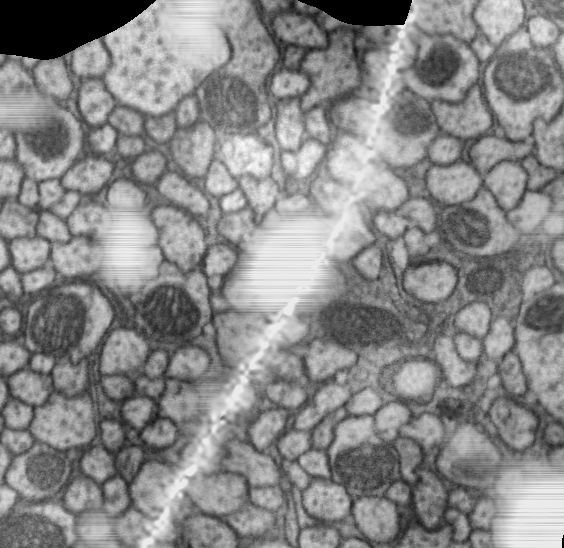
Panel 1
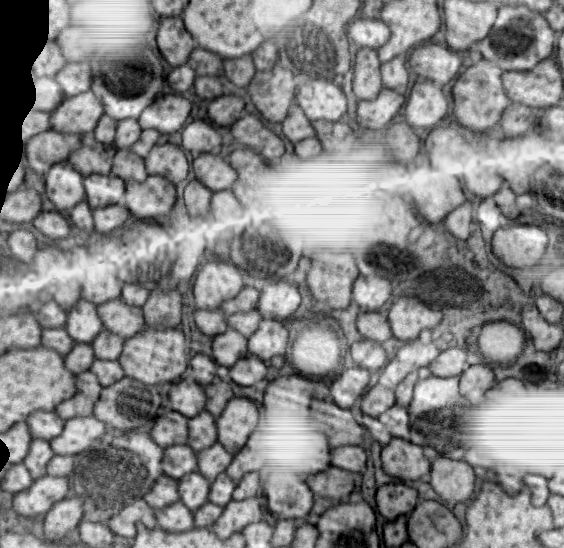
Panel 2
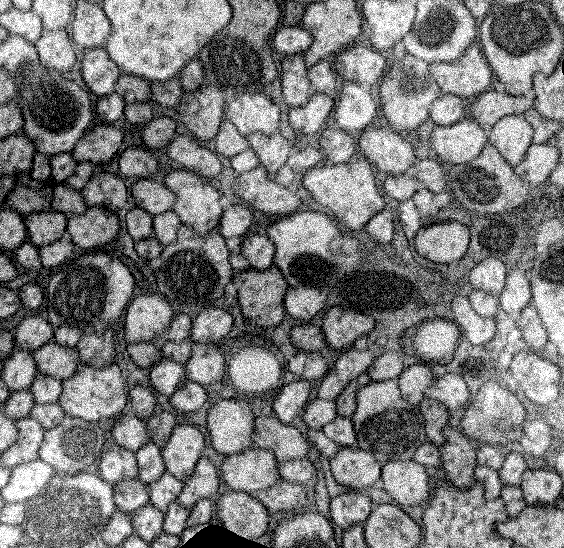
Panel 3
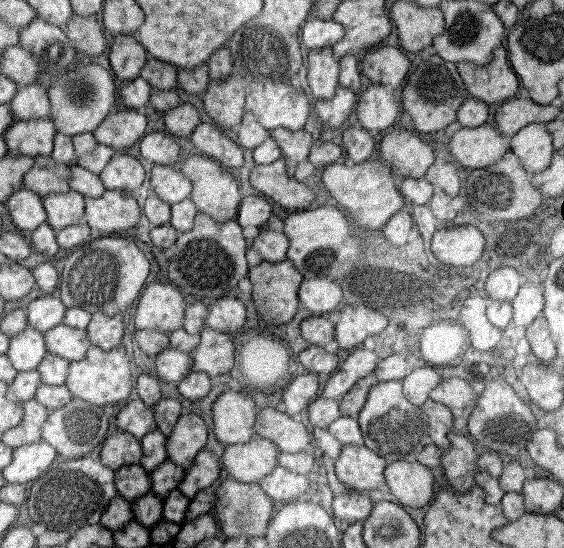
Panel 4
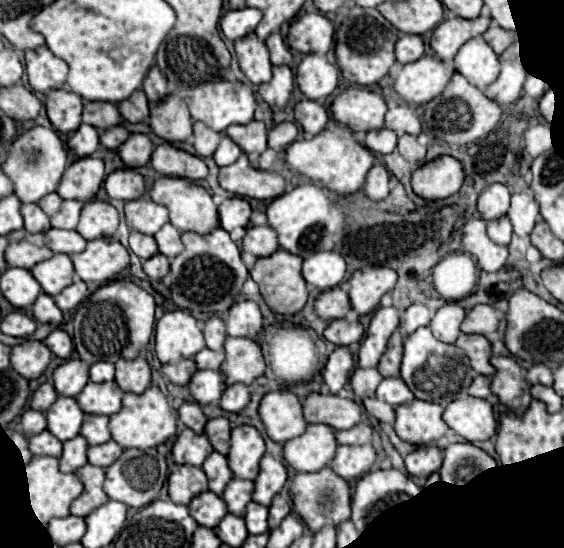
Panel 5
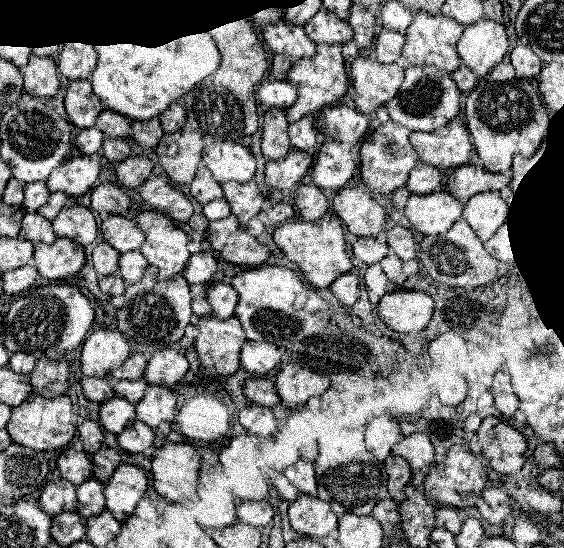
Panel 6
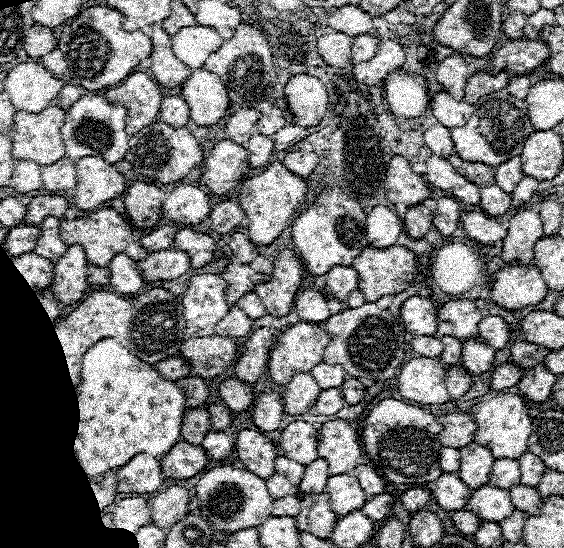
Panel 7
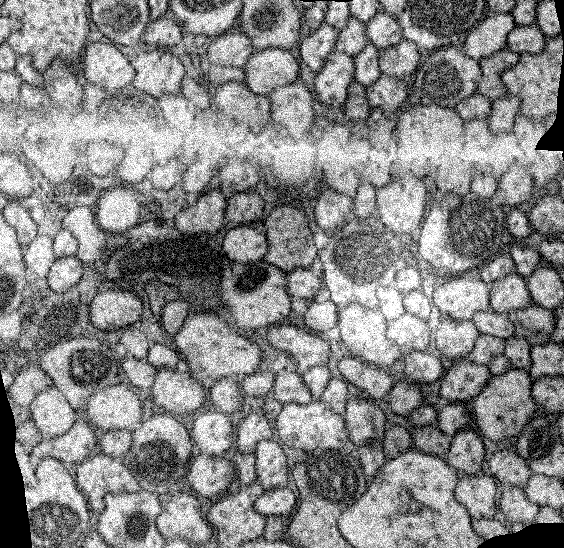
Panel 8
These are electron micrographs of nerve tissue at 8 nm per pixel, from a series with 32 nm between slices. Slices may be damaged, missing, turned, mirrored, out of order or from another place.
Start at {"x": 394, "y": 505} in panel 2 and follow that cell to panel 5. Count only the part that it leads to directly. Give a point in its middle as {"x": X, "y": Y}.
{"x": 424, "y": 461}

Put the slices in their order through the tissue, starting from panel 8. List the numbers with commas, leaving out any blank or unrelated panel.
8, 5, 4, 7, 1, 3, 6, 2

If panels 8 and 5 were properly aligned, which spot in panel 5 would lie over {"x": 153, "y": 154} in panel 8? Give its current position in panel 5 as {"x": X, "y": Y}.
{"x": 431, "y": 333}

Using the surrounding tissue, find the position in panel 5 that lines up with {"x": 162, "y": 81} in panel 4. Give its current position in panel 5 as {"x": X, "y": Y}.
{"x": 105, "y": 120}

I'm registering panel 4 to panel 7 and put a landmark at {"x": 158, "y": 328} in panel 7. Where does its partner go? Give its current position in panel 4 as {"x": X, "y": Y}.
{"x": 262, "y": 56}

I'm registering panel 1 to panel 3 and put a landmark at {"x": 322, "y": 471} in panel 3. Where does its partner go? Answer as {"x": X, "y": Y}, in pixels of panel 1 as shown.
{"x": 293, "y": 501}

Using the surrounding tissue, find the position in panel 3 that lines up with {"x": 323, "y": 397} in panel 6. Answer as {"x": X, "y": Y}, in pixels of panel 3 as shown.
{"x": 370, "y": 335}

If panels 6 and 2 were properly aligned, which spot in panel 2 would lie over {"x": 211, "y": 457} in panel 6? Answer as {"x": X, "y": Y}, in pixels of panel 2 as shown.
{"x": 322, "y": 390}

